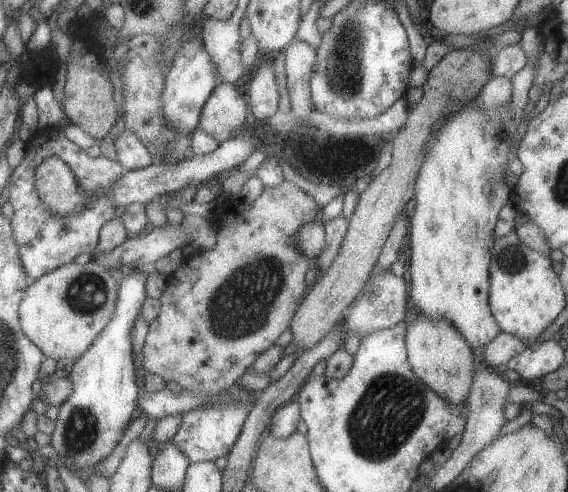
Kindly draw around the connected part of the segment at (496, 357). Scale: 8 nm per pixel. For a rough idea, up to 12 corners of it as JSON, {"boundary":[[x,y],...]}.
{"boundary":[[500,332],[482,349],[482,365],[505,364],[528,344]]}

